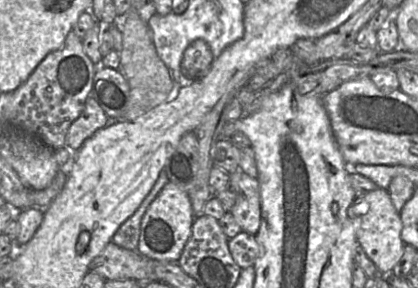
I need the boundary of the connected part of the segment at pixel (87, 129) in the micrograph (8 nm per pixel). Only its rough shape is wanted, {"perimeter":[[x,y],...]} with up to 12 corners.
{"perimeter":[[90,96],[70,125],[66,147],[78,151],[83,143],[110,123]]}

